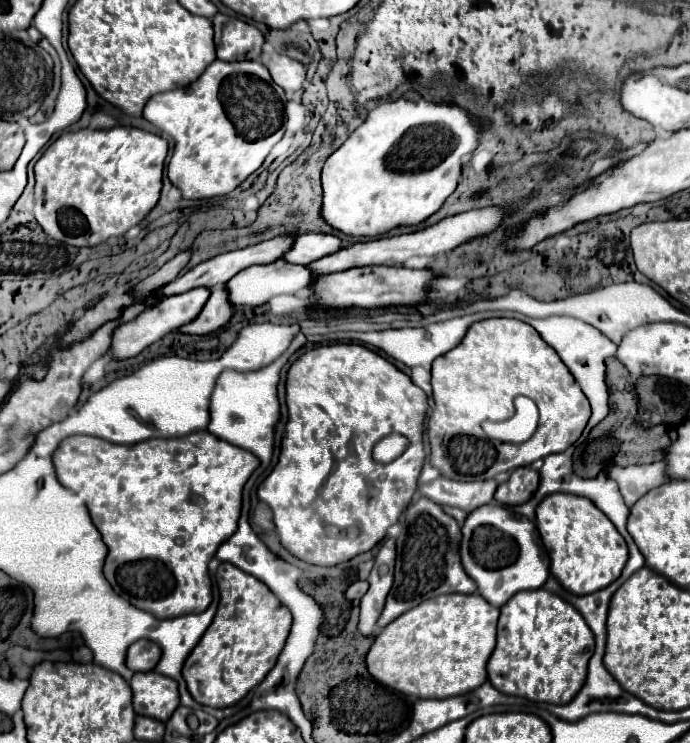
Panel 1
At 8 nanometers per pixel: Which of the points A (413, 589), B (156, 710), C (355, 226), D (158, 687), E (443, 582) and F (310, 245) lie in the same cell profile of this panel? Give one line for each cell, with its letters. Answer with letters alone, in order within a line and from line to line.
A E
B D
C
F

